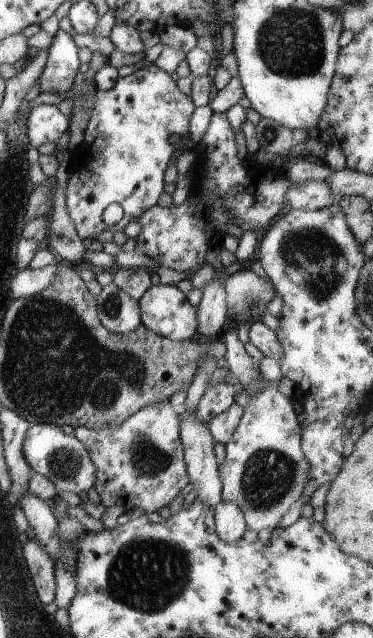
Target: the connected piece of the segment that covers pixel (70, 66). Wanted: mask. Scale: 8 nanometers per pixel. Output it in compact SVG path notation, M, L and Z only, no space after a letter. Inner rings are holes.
M58 30L49 46L47 62L40 74L38 83L41 93L68 94L78 73L81 61L79 47L73 36Z

